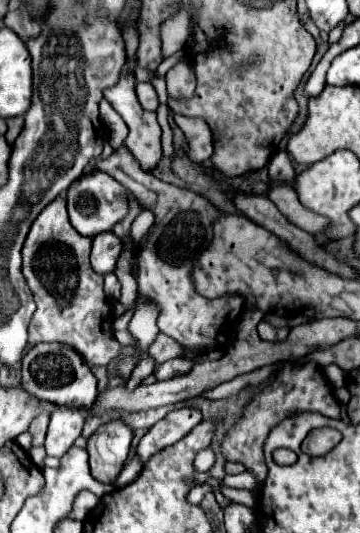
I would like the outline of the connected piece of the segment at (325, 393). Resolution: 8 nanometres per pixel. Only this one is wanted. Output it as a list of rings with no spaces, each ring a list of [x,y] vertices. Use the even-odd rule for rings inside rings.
[[[307,362],[305,366],[299,366],[299,368],[281,368],[277,372],[275,382],[253,398],[243,418],[229,430],[227,438],[223,440],[225,458],[229,462],[243,462],[247,470],[251,470],[259,478],[259,482],[263,482],[267,476],[263,444],[269,432],[273,430],[273,426],[283,422],[285,418],[295,416],[299,412],[319,412],[329,418],[339,418],[339,402],[335,400],[331,386],[327,384],[325,376],[321,374],[315,362]]]

